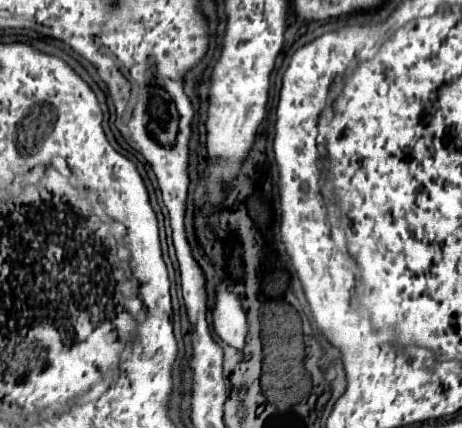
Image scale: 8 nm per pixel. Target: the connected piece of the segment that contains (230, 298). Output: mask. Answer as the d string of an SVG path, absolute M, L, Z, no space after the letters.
M227 285L217 287L217 301L213 309L213 327L217 335L231 347L241 349L247 337L247 321L241 301Z

